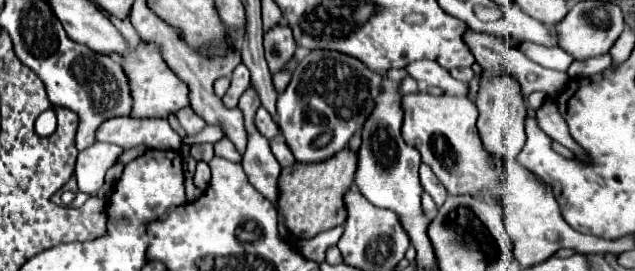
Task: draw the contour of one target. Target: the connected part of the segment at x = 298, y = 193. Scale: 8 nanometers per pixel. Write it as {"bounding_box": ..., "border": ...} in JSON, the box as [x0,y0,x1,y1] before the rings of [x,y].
{"bounding_box":[278,147,358,239],"border":[[[350,147],[338,151],[324,163],[294,163],[280,173],[280,201],[278,209],[284,213],[288,231],[296,239],[310,239],[322,231],[328,231],[346,221],[344,195],[354,185],[354,173],[358,167],[358,155]]]}

